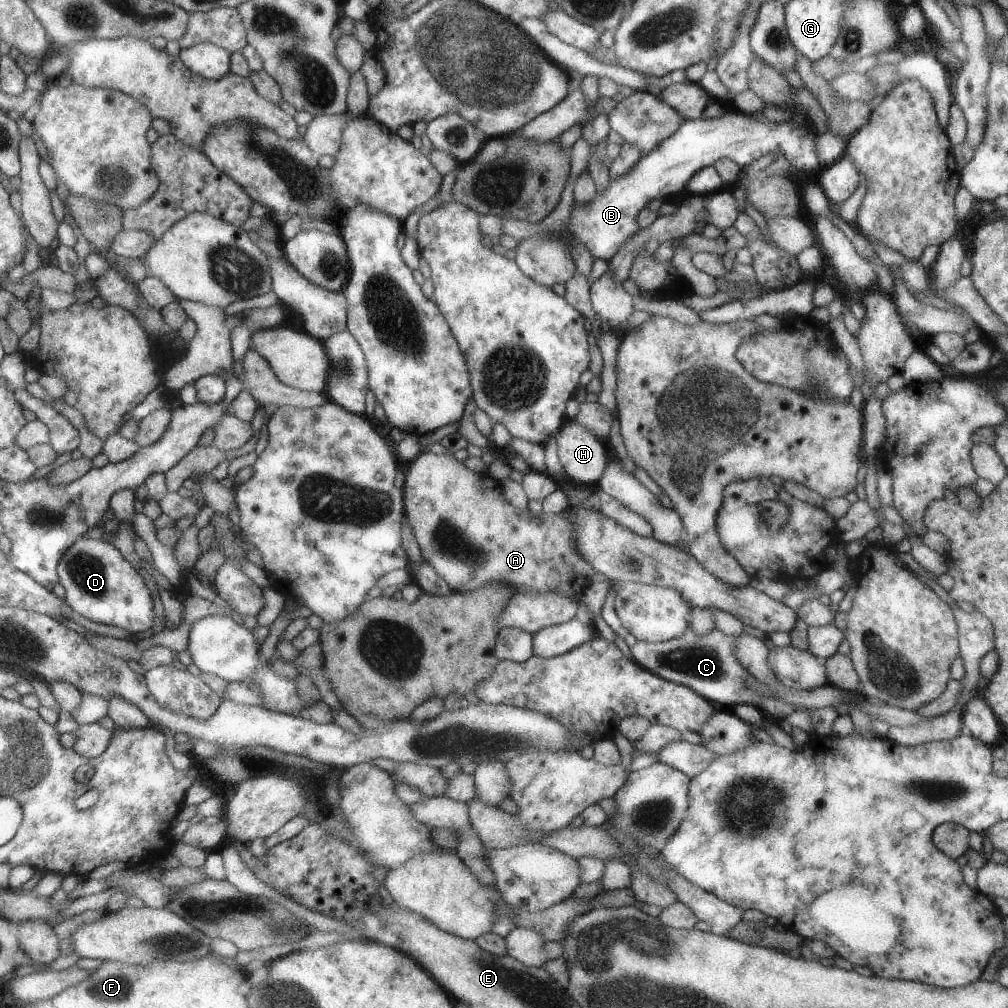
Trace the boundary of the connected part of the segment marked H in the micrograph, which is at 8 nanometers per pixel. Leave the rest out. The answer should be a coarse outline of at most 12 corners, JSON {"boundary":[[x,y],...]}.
{"boundary":[[571,419],[554,436],[568,476],[597,485],[606,442]]}

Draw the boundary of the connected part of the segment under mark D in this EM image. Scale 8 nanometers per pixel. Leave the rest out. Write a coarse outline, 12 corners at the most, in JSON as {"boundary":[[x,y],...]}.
{"boundary":[[78,537],[57,573],[87,619],[154,624],[144,578],[113,544]]}

